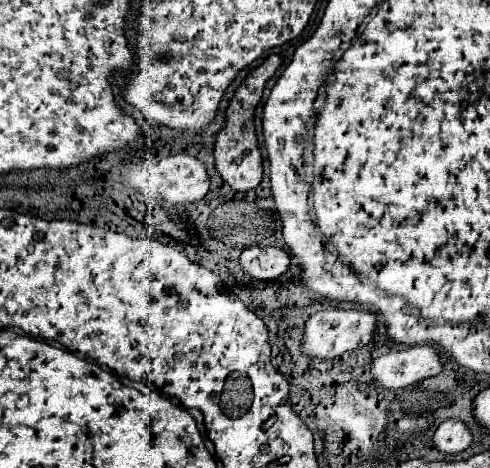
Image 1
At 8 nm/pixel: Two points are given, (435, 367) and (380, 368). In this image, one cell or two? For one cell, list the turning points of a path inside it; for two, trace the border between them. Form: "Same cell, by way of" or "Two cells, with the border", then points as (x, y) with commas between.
Same cell, by way of (410, 356)

